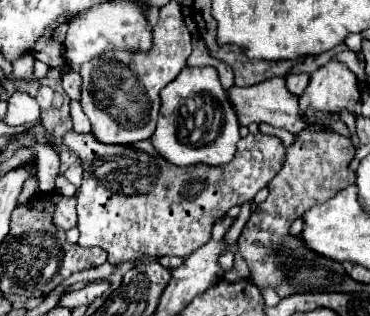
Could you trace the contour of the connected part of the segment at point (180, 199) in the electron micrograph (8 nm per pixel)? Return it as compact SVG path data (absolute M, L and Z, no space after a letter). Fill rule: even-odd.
M70 129L62 135L62 143L80 157L84 167L84 179L78 191L78 245L98 245L106 249L110 263L136 261L136 257L140 255L188 257L210 239L214 223L222 219L230 207L252 201L254 195L262 187L266 187L274 179L274 175L278 175L286 159L286 149L282 141L274 135L262 133L242 137L238 141L234 159L226 163L226 167L204 167L202 163L194 167L174 167L174 163L166 163L166 159L162 159L162 155L154 151L150 139L132 145L104 145L98 143L92 133L82 135Z

